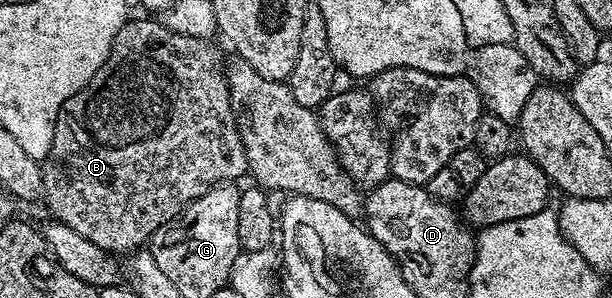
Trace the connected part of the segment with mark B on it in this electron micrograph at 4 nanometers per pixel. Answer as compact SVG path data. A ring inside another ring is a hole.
M131 18L122 26L120 33L116 33L112 49L102 68L96 73L96 77L92 77L92 81L88 81L84 89L68 97L68 101L64 101L58 120L54 122L52 149L45 159L41 160L44 181L42 193L44 203L50 206L50 211L54 214L51 216L57 222L68 225L68 229L76 229L80 237L88 237L92 245L100 245L100 249L111 253L119 253L118 251L133 253L145 248L157 231L173 224L191 203L195 203L204 193L208 193L208 189L233 184L238 181L234 179L240 178L242 174L245 176L248 171L244 145L238 132L238 121L234 107L230 103L230 87L226 84L225 74L221 70L217 71L217 67L221 68L223 63L217 49L212 45L213 42L210 39L197 39L176 33L157 18L144 18L148 19Z

